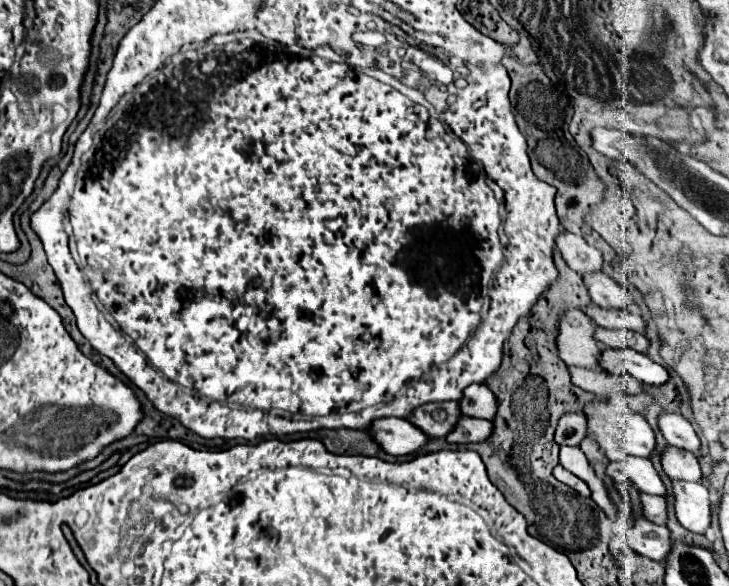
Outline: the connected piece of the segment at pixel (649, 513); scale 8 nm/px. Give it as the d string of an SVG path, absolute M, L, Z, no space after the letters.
M641 494L641 504L643 504L643 516L647 520L651 520L653 524L665 524L665 520L667 520L665 498Z

